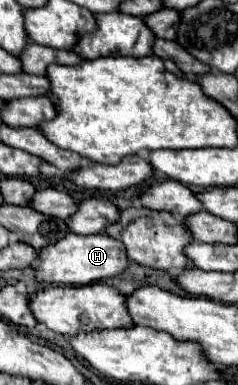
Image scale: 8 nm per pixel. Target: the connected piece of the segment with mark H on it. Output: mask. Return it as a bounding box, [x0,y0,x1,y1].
[38,232,130,286]

